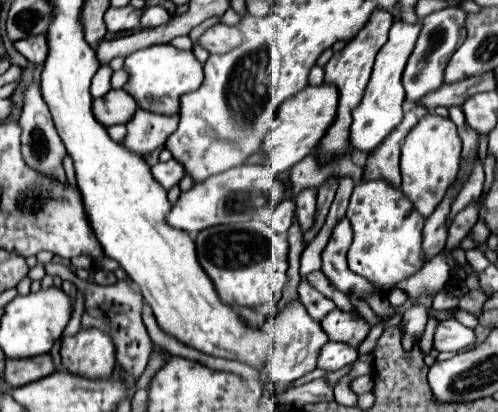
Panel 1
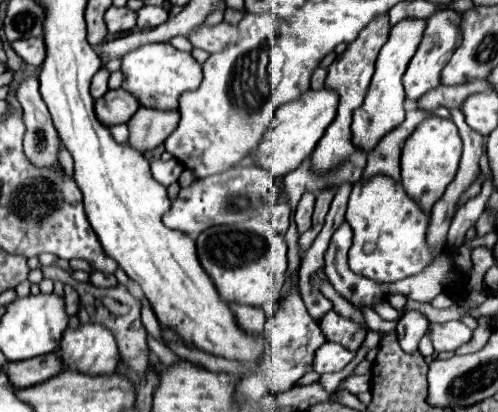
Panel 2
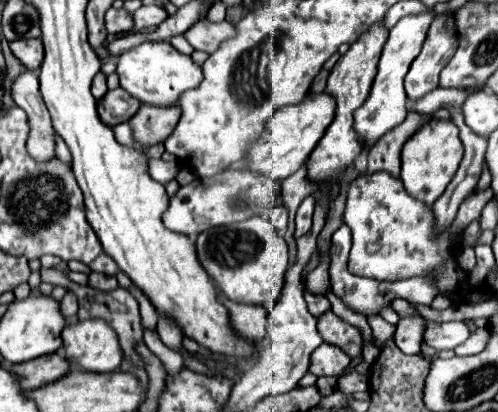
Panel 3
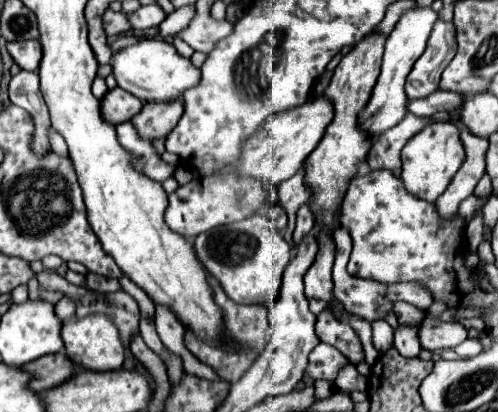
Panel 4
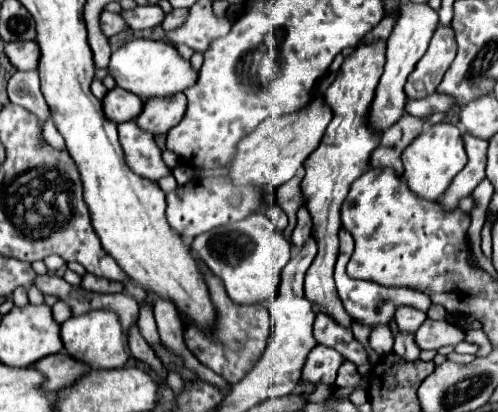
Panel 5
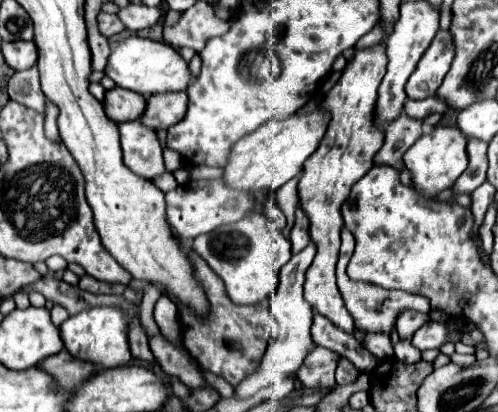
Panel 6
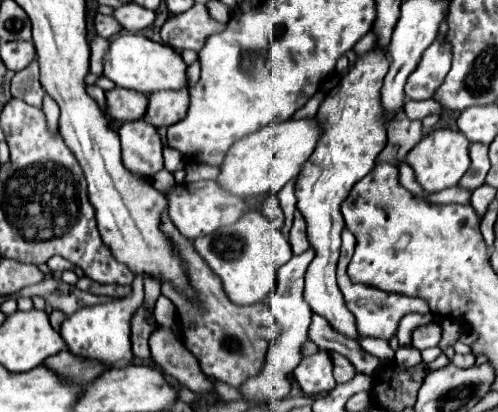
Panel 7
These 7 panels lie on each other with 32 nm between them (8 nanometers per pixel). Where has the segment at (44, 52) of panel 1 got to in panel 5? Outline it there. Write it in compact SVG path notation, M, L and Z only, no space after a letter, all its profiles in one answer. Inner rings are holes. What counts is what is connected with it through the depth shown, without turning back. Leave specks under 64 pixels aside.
M11 41L4 48L6 48L6 54L8 54L10 62L18 70L34 70L38 66L40 48L38 48L36 41Z

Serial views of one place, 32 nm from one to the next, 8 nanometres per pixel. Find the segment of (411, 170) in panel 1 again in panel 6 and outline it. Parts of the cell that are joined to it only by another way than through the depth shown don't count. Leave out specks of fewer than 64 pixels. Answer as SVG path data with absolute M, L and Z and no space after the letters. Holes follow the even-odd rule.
M434 126L426 130L412 144L412 148L406 150L404 166L410 172L412 188L424 198L436 198L440 192L448 190L454 184L456 176L460 176L460 172L464 172L464 168L468 166L466 136L454 126Z

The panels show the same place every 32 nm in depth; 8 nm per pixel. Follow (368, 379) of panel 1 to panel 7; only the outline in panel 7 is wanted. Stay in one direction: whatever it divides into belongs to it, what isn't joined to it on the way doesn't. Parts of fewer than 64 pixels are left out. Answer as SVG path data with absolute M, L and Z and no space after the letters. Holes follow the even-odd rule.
M332 354L332 360L336 360L336 370L334 370L334 378L336 378L336 382L338 384L342 384L342 382L348 382L348 380L352 380L354 376L356 376L356 370L354 370L354 366L344 358L344 356L340 356L340 354Z

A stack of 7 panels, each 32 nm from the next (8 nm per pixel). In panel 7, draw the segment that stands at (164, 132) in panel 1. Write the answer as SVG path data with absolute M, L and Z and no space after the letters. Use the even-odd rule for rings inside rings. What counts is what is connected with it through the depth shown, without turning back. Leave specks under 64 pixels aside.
M188 88L154 92L148 98L148 110L144 120L154 128L168 128L180 122L188 110Z

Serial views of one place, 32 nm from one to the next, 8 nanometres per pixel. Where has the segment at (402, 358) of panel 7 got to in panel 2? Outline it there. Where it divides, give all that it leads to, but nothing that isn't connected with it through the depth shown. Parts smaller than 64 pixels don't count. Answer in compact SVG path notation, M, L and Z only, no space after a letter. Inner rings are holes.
M408 310L400 322L398 322L398 332L400 332L400 346L404 352L414 352L418 350L418 342L424 336L428 328L428 320L420 310Z

